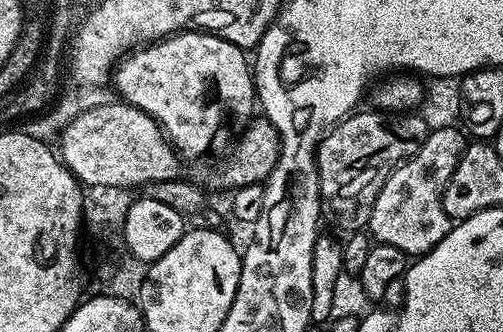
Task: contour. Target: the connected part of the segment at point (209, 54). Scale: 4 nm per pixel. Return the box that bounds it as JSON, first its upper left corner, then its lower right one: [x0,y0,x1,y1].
[111,30,255,159]

